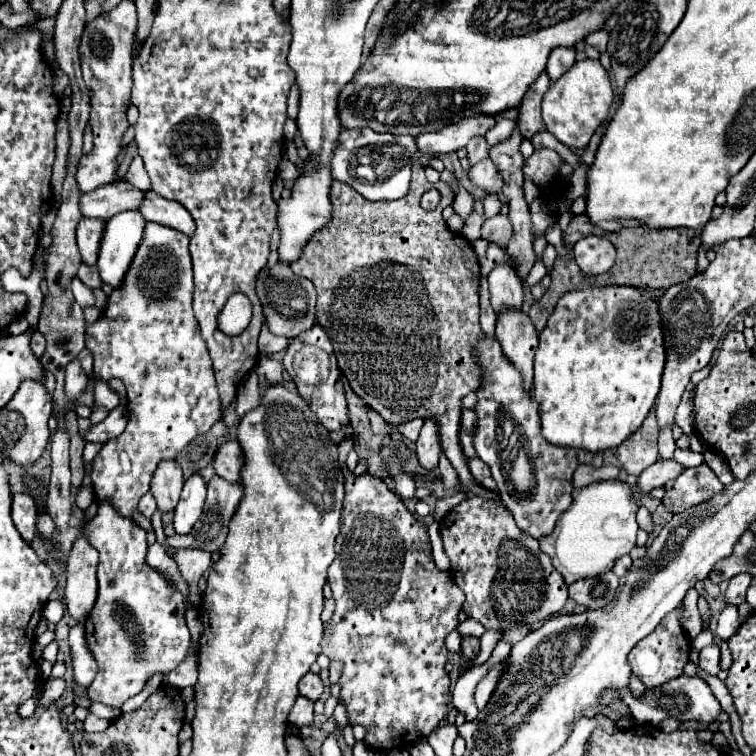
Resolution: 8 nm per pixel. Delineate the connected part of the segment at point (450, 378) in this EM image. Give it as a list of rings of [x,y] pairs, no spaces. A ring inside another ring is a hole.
[[[415,163],[411,189],[403,199],[367,201],[345,183],[333,181],[331,203],[331,223],[311,237],[311,243],[307,243],[291,269],[295,275],[311,279],[317,289],[315,317],[333,343],[341,373],[351,389],[391,425],[405,423],[411,415],[435,417],[443,453],[459,473],[461,485],[469,487],[477,497],[499,499],[499,493],[475,485],[467,457],[459,447],[461,399],[479,387],[479,367],[471,359],[471,347],[481,339],[483,331],[479,325],[477,255],[461,233],[449,229],[442,215],[443,209],[453,203],[449,185],[441,181],[429,183],[423,165]],[[429,189],[441,193],[441,201],[433,211],[425,211],[419,205],[421,195]]]

